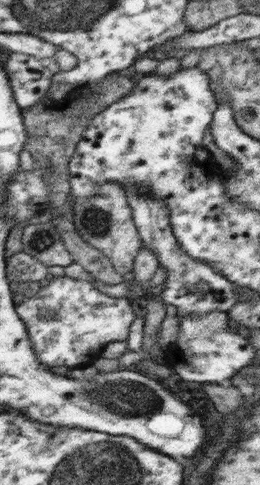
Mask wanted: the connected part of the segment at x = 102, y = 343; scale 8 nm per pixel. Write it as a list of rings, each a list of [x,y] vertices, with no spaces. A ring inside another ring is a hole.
[[[57,276],[35,296],[26,298],[18,306],[18,311],[25,323],[28,323],[35,351],[45,365],[81,368],[90,366],[102,357],[110,343],[128,342],[139,318],[135,313],[136,306],[135,300],[107,295],[89,280]],[[44,307],[54,311],[52,319],[41,317]]]

